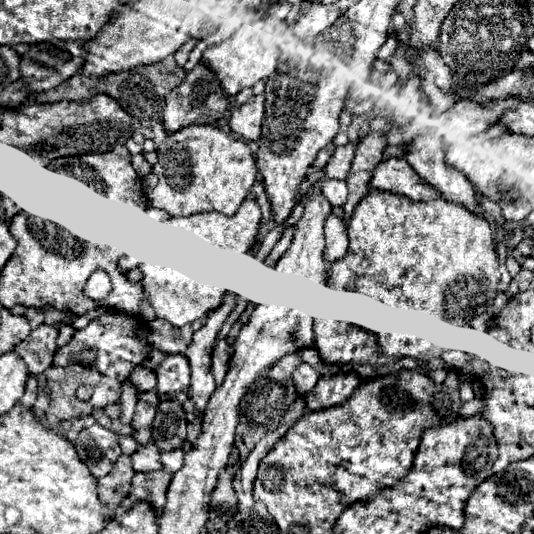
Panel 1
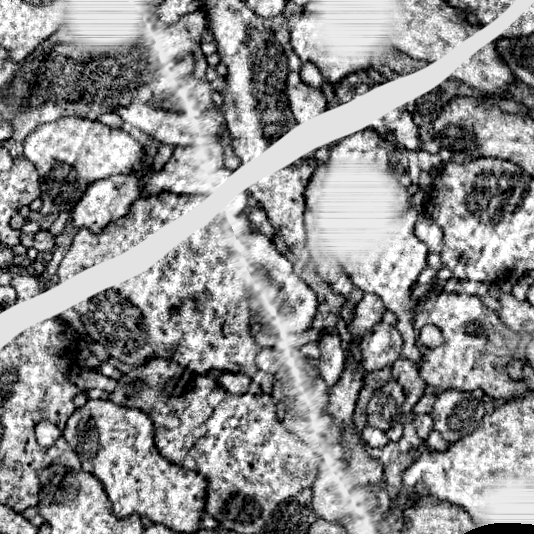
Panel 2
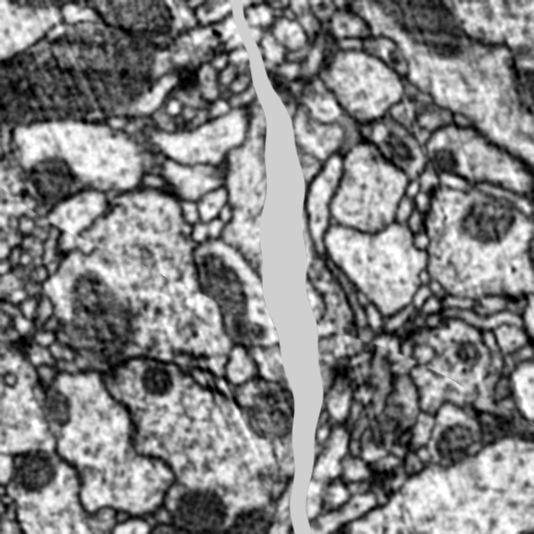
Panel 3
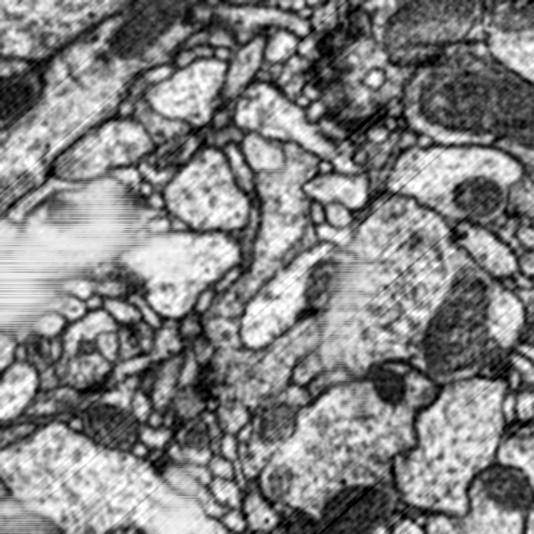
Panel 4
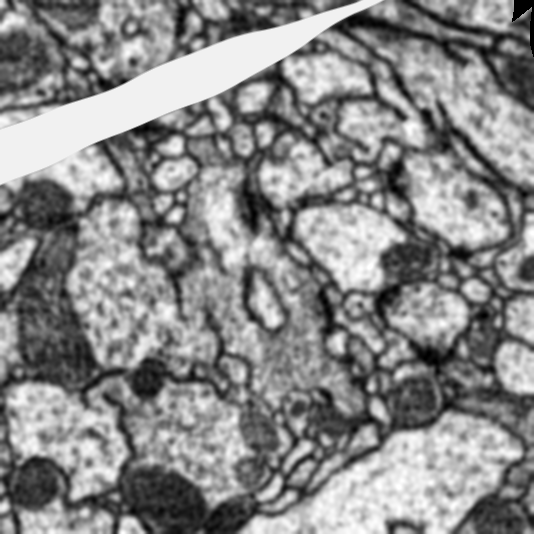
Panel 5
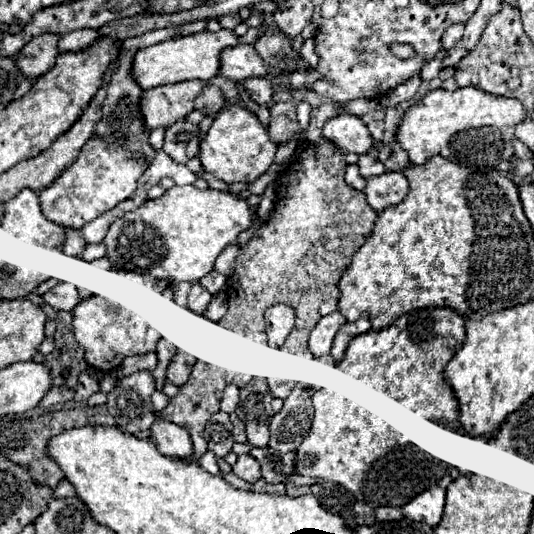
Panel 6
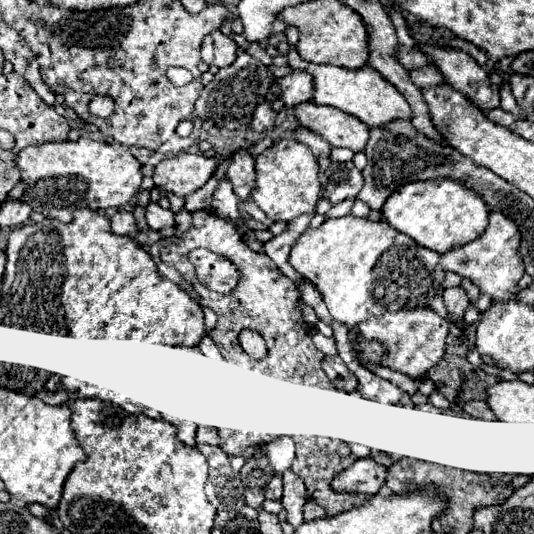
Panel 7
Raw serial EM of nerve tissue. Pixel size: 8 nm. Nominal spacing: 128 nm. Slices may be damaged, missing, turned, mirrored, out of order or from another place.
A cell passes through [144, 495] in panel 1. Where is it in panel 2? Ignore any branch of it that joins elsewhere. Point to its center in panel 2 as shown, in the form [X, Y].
[396, 458]

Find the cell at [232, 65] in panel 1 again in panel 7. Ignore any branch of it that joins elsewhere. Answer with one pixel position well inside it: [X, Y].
[366, 94]

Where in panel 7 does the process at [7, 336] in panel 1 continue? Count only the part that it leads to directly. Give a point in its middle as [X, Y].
[495, 263]

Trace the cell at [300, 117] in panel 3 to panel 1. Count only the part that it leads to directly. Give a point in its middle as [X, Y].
[245, 121]

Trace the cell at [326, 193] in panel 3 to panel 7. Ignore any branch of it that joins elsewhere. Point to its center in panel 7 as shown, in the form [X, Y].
[264, 119]

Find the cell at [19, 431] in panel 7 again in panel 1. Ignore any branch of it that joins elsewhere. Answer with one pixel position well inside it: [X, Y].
[453, 461]

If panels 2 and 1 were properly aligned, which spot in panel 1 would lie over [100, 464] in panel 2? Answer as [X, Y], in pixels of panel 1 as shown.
[466, 472]

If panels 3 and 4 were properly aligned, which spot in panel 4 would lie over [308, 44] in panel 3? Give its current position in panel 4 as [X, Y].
[269, 52]

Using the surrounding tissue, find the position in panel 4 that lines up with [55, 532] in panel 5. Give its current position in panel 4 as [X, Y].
[478, 533]

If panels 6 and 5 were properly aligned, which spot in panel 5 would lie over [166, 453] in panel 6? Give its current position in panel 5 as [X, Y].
[383, 445]

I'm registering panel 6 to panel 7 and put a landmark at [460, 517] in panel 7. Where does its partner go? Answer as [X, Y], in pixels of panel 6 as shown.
[56, 467]

